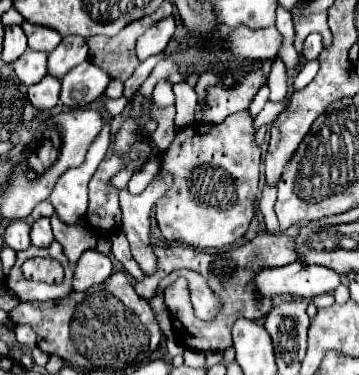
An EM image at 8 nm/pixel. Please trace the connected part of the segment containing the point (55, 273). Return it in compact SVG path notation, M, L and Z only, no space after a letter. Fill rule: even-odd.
M31 258L23 264L23 274L25 274L27 280L47 282L47 284L61 284L63 266L53 258Z

